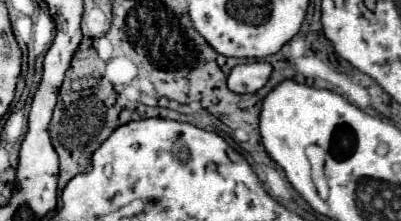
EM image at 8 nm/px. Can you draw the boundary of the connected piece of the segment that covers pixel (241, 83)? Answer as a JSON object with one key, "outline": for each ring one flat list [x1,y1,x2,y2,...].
{"outline":[[250,61,236,65,228,77,228,89,234,93,256,93,272,75,272,65,266,61]]}

